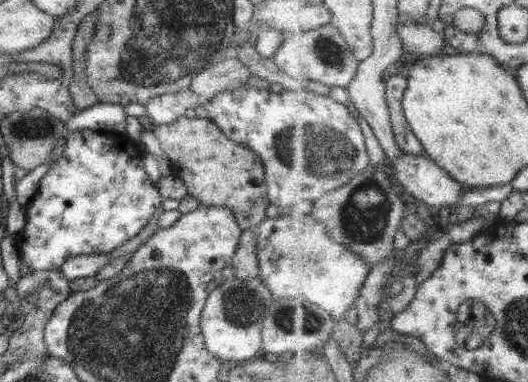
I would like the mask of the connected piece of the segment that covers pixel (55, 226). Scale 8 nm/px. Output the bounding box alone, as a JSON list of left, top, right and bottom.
[17,128,163,271]

